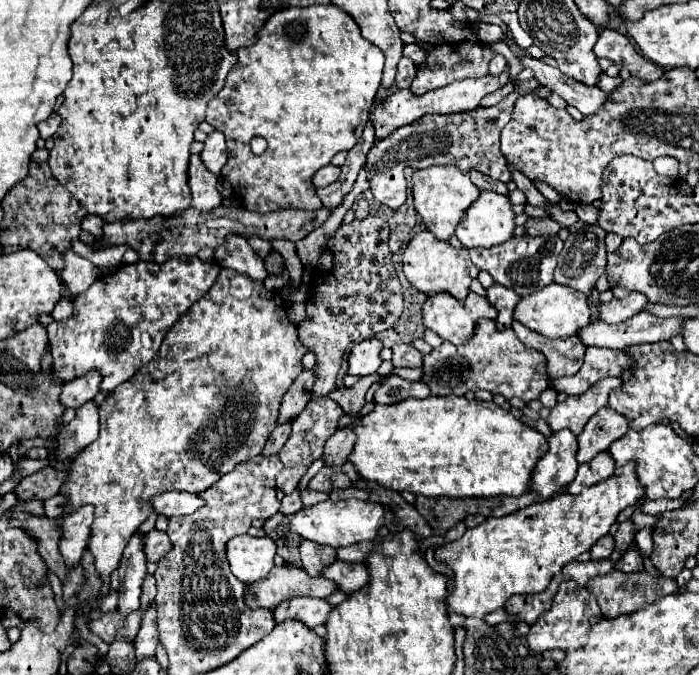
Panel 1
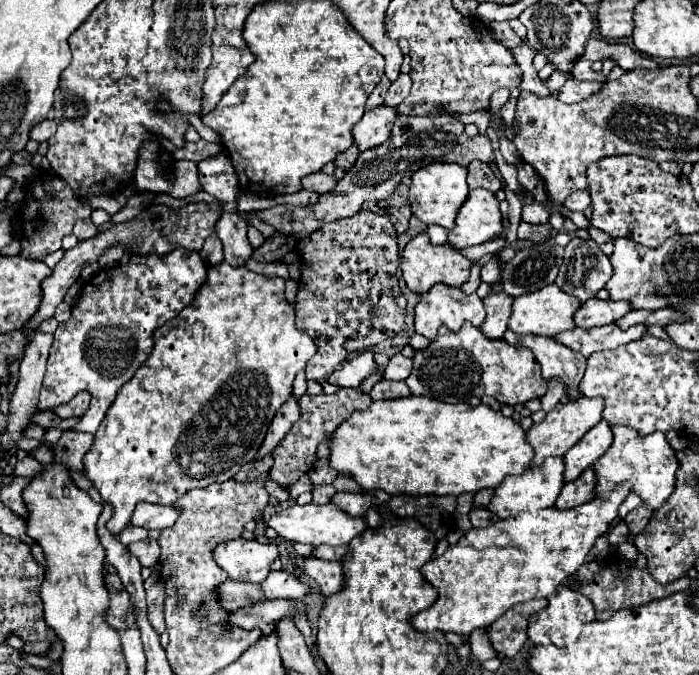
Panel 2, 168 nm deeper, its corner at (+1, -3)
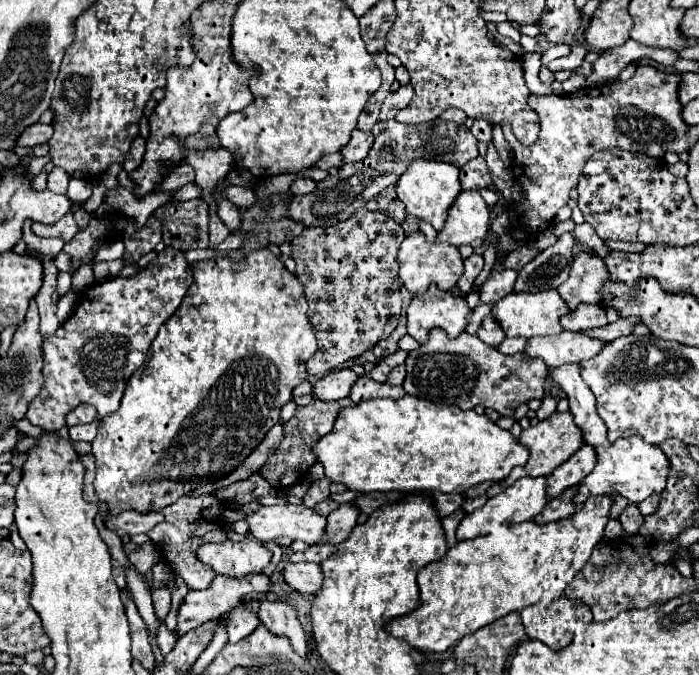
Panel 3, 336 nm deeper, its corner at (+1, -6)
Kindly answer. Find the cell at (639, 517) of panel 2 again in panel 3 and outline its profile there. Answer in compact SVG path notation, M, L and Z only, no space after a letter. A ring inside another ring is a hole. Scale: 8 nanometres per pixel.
M652 493L652 497L646 497L646 499L638 505L638 509L640 509L640 513L646 517L646 515L652 515L652 513L658 509L658 503L660 503L660 495L658 495L658 493Z

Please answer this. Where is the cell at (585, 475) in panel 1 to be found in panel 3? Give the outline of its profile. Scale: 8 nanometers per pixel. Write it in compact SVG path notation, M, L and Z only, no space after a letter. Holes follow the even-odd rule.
M570 487L566 489L560 497L552 499L546 507L544 507L544 513L536 515L534 521L544 525L544 523L550 523L550 521L560 521L560 519L566 519L568 515L572 515L576 511L576 505L572 503L572 497L576 495L576 487Z

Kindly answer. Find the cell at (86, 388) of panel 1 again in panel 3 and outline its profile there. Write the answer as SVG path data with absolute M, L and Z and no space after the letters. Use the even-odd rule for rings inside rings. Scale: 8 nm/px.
M80 405L80 407L76 407L74 411L68 413L66 421L68 421L68 427L94 423L94 421L98 421L98 413L96 413L96 409L92 405Z

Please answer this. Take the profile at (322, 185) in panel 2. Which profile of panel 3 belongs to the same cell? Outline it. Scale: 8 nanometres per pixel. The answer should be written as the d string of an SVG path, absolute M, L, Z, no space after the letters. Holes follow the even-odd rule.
M294 179L294 183L290 185L290 191L292 191L294 195L306 195L306 193L310 193L314 187L316 187L316 183L314 183L312 179Z

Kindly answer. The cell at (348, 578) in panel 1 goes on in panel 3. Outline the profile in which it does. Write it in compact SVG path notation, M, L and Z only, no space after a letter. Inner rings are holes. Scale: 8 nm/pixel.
M288 563L282 569L282 575L290 589L304 595L314 595L322 587L324 577L318 563Z

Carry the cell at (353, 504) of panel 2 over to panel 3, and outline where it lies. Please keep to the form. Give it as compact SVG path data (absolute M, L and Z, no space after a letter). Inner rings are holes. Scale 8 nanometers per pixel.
M344 503L336 511L332 511L328 515L328 525L326 525L324 541L320 541L320 543L338 545L338 543L346 541L348 535L352 533L352 529L354 529L354 525L356 525L358 513L360 511L352 503Z

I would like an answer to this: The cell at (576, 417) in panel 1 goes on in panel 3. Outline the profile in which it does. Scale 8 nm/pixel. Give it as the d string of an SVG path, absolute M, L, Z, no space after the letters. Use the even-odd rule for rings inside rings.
M554 413L554 415L550 415L548 419L540 421L538 425L524 429L518 441L530 451L530 459L528 459L528 463L524 467L512 469L508 479L504 479L506 485L514 485L520 477L546 477L546 475L550 475L556 467L560 467L564 461L568 461L584 445L582 433L580 433L580 429L576 429L570 413Z

